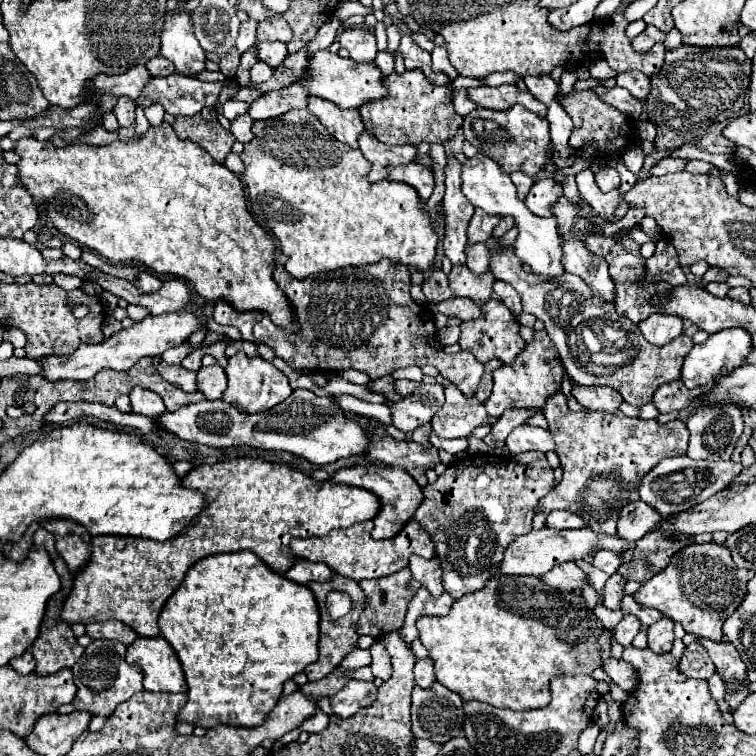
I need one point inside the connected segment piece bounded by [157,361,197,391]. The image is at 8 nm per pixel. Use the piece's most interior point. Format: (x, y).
(176, 375)

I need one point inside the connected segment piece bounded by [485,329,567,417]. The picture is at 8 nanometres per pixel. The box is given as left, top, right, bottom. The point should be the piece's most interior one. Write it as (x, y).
(536, 374)

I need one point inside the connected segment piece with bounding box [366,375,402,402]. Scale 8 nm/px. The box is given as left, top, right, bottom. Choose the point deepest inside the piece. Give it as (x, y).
(385, 385)

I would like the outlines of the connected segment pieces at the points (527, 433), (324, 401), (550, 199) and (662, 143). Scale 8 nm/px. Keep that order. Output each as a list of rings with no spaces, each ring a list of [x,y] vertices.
[[[527,423],[515,427],[505,445],[509,447],[509,451],[513,455],[517,453],[525,453],[525,451],[553,451],[555,449],[555,441],[551,441],[551,433],[545,431],[545,429],[539,429],[539,427],[531,427]]]
[[[297,389],[287,397],[287,401],[275,405],[263,413],[245,413],[235,405],[217,401],[199,401],[185,405],[173,413],[165,411],[155,419],[159,427],[167,429],[175,437],[193,443],[205,443],[211,447],[233,447],[249,445],[255,449],[269,451],[287,451],[299,457],[305,457],[313,465],[335,463],[337,459],[363,455],[367,451],[367,435],[357,421],[347,421],[343,411],[333,403],[331,397],[317,397],[307,389]]]
[[[541,179],[535,181],[523,203],[537,217],[547,217],[551,215],[551,205],[559,199],[559,195],[561,195],[561,187],[555,185],[553,179]]]
[[[677,47],[665,53],[663,71],[651,77],[651,93],[645,99],[649,121],[657,127],[655,147],[657,153],[645,155],[645,163],[637,173],[637,181],[651,177],[651,167],[661,159],[669,157],[671,151],[701,139],[713,123],[727,123],[739,115],[745,107],[747,89],[751,81],[751,59],[745,57],[743,49],[721,49],[719,51],[719,75],[711,67],[711,49]]]

